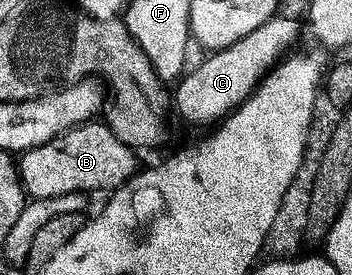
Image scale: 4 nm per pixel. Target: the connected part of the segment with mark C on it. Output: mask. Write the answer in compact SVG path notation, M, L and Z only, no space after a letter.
M273 18L234 47L209 55L205 64L198 65L193 72L191 69L179 81L180 89L174 92L175 111L177 108L194 124L208 124L211 120L223 121L225 116L249 100L260 87L261 80L285 59L284 51L296 40L295 22L280 19Z

